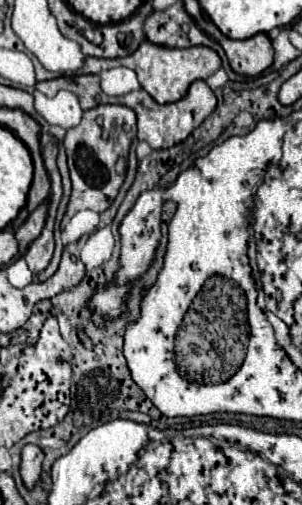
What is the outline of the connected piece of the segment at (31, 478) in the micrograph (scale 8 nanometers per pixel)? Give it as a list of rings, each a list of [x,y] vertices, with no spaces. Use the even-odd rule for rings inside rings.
[[[26,445],[22,449],[22,463],[20,463],[20,477],[26,485],[26,489],[32,489],[38,479],[40,479],[40,471],[42,471],[42,449],[38,445]]]

